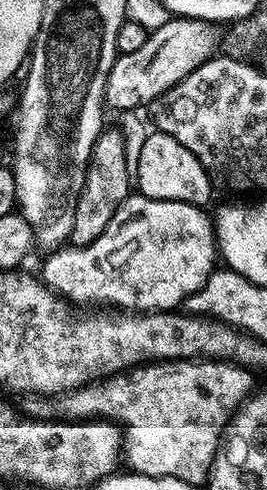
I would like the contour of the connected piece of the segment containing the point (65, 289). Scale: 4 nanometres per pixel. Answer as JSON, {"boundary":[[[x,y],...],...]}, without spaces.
{"boundary":[[[129,194],[118,206],[114,218],[110,218],[110,226],[106,226],[94,242],[85,248],[60,246],[49,251],[42,279],[53,292],[78,306],[85,305],[82,303],[86,300],[97,300],[100,306],[115,306],[140,314],[179,309],[208,281],[218,264],[213,221],[204,211],[203,207],[186,202],[151,200],[139,194]]]}

